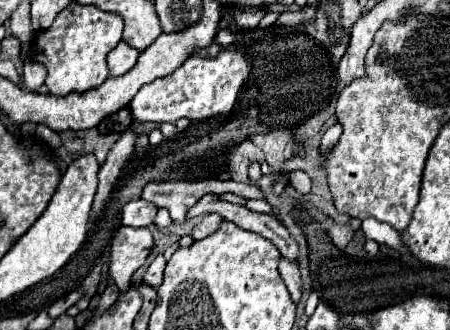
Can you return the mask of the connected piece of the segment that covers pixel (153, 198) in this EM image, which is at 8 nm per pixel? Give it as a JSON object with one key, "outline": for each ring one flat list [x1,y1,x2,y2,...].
{"outline":[[220,180,151,182,142,190,142,198,152,202,156,208,168,208,174,222,186,220,186,210,192,208,198,198,206,194,232,192,242,198,264,198,262,190,242,182,220,182]]}

